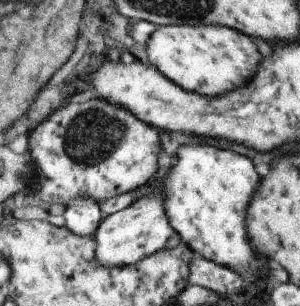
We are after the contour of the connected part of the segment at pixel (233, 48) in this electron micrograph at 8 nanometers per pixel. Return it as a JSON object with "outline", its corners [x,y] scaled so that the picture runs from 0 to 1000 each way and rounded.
{"outline":[[[530,82],[490,137],[487,167],[503,216],[523,216],[540,245],[620,297],[680,317],[730,317],[813,284],[853,245],[877,196],[833,118],[737,82]]]}

